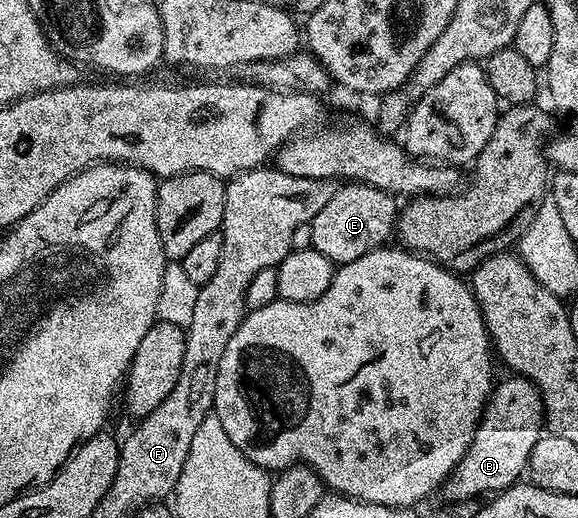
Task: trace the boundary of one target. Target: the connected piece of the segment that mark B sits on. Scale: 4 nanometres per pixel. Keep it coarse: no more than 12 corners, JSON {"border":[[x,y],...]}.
{"border":[[499,380],[449,500],[505,491],[542,434],[540,392]]}

